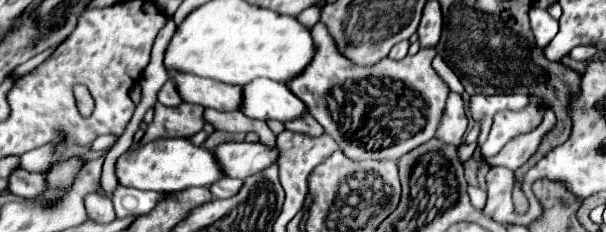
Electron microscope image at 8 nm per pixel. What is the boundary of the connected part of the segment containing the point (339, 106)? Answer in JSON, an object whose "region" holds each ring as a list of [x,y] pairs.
{"region":[[[316,23],[312,37],[316,43],[312,65],[286,85],[302,97],[310,115],[338,143],[346,157],[352,161],[396,161],[434,137],[450,95],[450,87],[432,67],[434,49],[420,49],[416,55],[406,55],[400,61],[384,57],[376,65],[360,67],[334,47],[326,25]]]}

